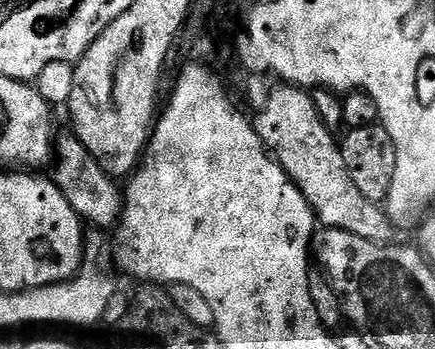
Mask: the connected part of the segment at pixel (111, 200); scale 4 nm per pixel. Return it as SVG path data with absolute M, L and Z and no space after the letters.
M73 131L57 134L52 154L53 169L52 179L56 187L60 187L64 199L72 203L72 211L76 211L76 215L82 218L83 222L90 224L91 221L92 224L106 229L110 224L111 228L119 220L124 196L119 182L107 175L104 167L100 167L100 163L96 163L88 147L80 143L80 139Z

